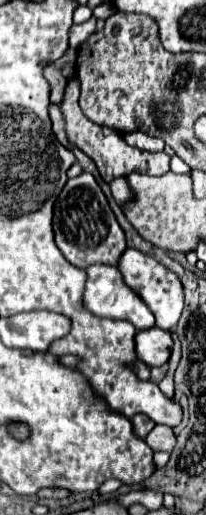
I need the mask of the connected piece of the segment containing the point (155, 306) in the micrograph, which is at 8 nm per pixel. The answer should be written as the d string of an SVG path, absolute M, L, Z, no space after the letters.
M135 248L125 250L125 254L119 260L119 270L121 270L125 282L143 298L143 302L153 312L155 326L159 326L163 330L175 328L175 324L181 316L181 310L183 310L183 286L179 284L179 278L171 270L163 268L153 256L143 254Z

